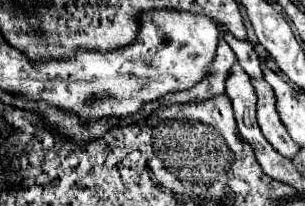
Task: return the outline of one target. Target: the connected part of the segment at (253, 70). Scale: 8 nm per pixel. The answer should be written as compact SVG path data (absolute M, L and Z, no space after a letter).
M227 34L225 36L227 44L231 46L231 50L235 52L237 60L239 60L239 66L251 76L251 78L263 78L263 70L261 70L261 64L259 64L259 56L255 54L253 46L249 42L243 42L243 40L237 40L235 36Z

